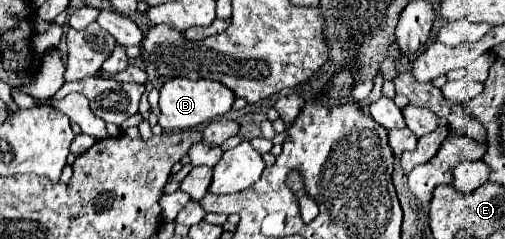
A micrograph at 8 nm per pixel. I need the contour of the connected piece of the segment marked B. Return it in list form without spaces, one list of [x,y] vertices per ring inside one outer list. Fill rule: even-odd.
[[[172,78],[166,80],[160,88],[160,118],[158,124],[164,128],[164,132],[176,132],[176,130],[188,130],[200,124],[210,122],[216,116],[226,114],[232,108],[234,92],[226,88],[224,84],[216,80],[188,80],[188,78]]]

